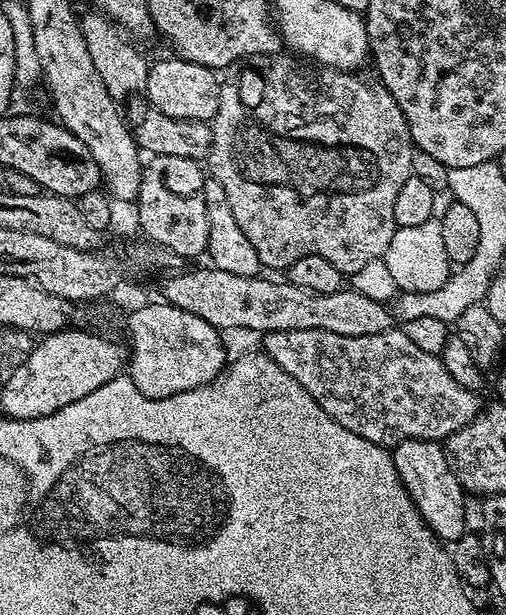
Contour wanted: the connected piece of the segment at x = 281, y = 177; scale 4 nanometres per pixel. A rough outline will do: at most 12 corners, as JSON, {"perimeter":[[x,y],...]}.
{"perimeter":[[254,56],[212,179],[262,269],[384,257],[415,149],[360,75]]}

